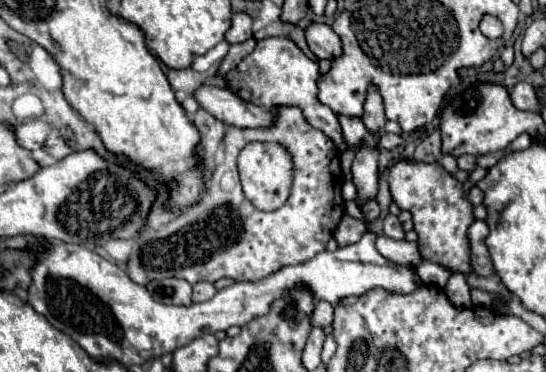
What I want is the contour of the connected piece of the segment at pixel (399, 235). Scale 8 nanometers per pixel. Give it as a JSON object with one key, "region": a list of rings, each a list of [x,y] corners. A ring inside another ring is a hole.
{"region":[[[388,215],[384,219],[384,235],[390,237],[390,239],[396,239],[396,241],[404,239],[404,229],[402,229],[402,225],[400,225],[396,215]]]}

